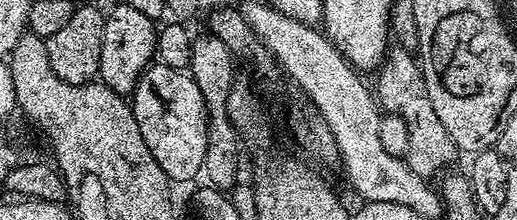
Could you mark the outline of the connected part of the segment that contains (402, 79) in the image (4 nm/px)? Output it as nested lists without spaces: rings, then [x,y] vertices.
[[[392,47],[379,66],[379,73],[380,78],[374,84],[374,96],[379,108],[385,114],[400,117],[406,123],[406,131],[410,131],[410,145],[404,152],[404,161],[411,171],[425,179],[432,179],[435,173],[443,174],[444,165],[458,157],[458,150],[446,127],[442,127],[442,119],[438,119],[434,112],[434,103],[430,103],[424,70],[420,68],[419,60],[402,48]]]

